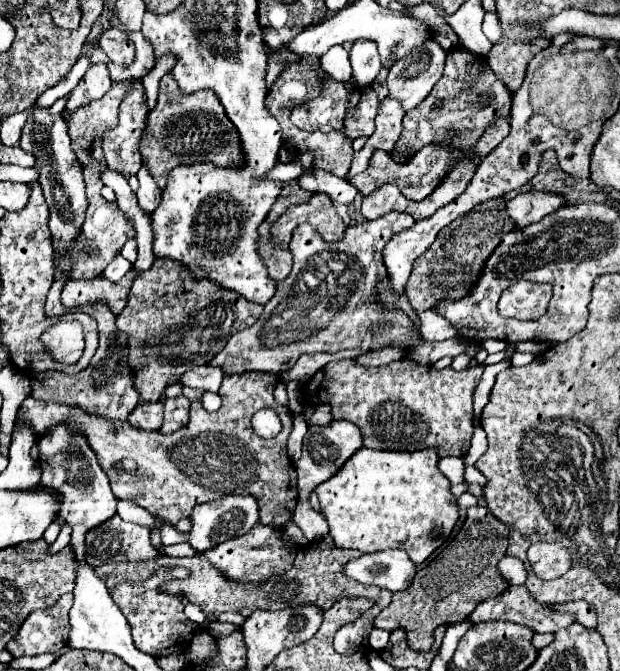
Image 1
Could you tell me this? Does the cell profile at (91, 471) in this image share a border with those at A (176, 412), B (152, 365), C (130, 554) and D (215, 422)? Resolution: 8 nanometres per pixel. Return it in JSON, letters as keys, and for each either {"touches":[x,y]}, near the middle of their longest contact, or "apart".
{"A":"apart","B":"apart","C":{"touches":[88,531]},"D":{"touches":[99,464]}}

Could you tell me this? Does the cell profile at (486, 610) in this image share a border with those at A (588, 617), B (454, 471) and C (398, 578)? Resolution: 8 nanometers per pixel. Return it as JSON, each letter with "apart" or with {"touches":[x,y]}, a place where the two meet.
{"A":{"touches":[562,612]},"B":"apart","C":"apart"}

